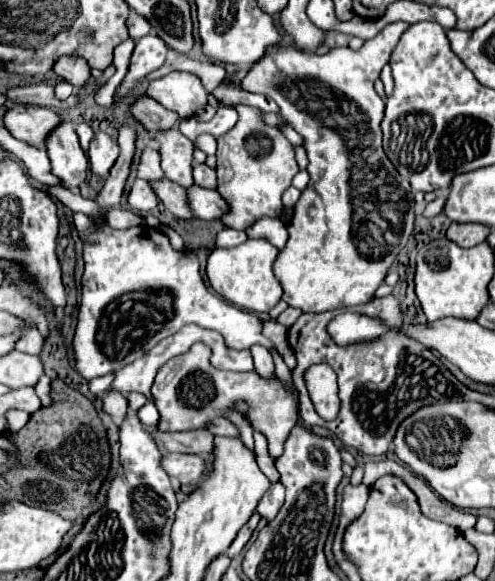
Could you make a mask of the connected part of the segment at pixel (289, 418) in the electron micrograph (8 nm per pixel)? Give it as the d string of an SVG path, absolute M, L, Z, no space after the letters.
M196 342L186 354L166 362L152 384L154 404L158 402L160 432L186 432L196 428L206 428L214 418L226 416L230 410L236 410L236 402L244 402L248 412L244 418L254 430L260 430L268 438L268 452L276 460L282 450L290 430L298 424L298 398L294 392L288 392L280 380L264 380L256 372L234 374L216 370L210 364L212 350Z

